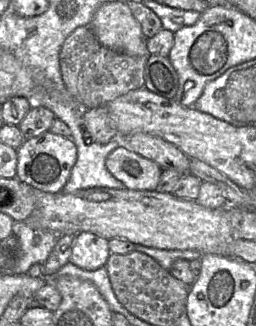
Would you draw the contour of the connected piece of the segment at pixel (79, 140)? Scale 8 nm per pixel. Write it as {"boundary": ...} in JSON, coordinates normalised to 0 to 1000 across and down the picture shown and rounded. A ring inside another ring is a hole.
{"boundary":[[[273,371],[258,380],[277,399],[277,426],[301,451],[301,494],[273,543],[242,580],[246,592],[285,592],[352,577],[484,580],[484,567],[414,515],[422,475],[465,451],[453,426],[418,442],[352,436],[320,377],[305,387]]]}

